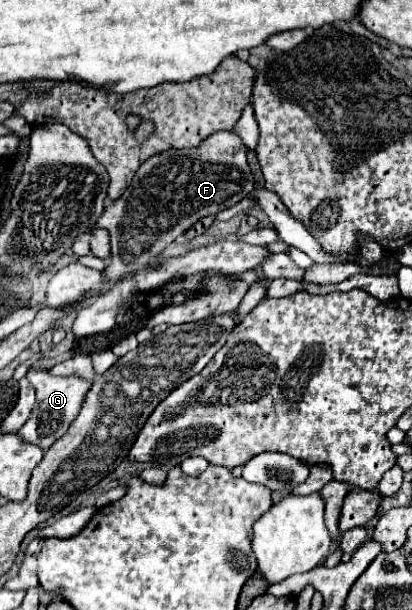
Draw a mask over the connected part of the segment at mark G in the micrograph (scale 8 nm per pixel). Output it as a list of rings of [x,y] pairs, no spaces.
[[[29,371],[27,379],[31,381],[31,385],[37,391],[37,407],[31,413],[29,421],[17,431],[17,435],[23,441],[29,441],[31,445],[39,445],[43,451],[47,451],[59,437],[65,435],[71,421],[77,417],[81,403],[85,399],[89,387],[93,385],[93,381],[83,381],[79,377],[53,377],[45,371]]]

